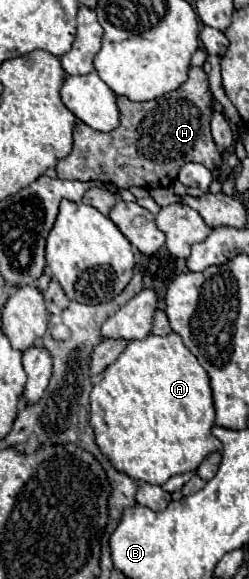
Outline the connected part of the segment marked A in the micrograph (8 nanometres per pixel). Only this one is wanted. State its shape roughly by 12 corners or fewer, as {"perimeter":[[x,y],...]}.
{"perimeter":[[176,333],[126,345],[90,425],[152,485],[222,447],[210,379]]}

